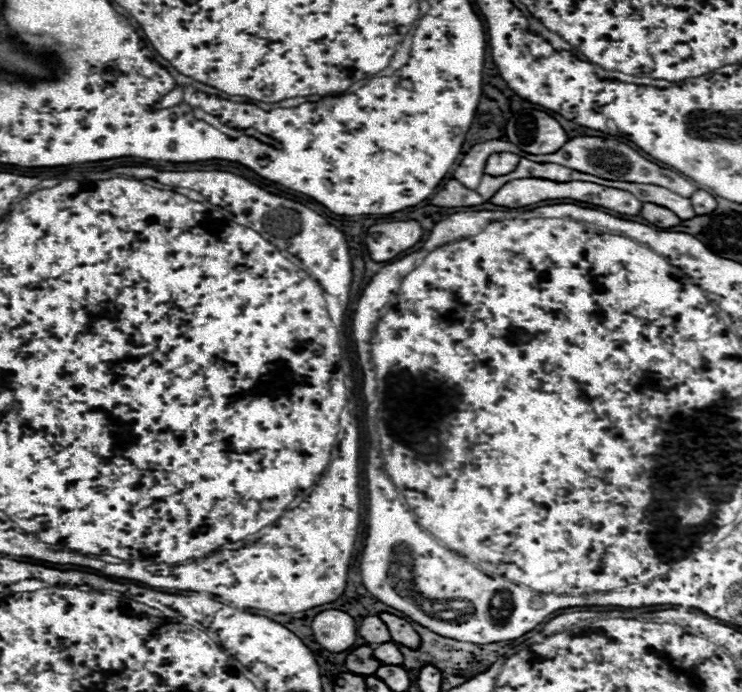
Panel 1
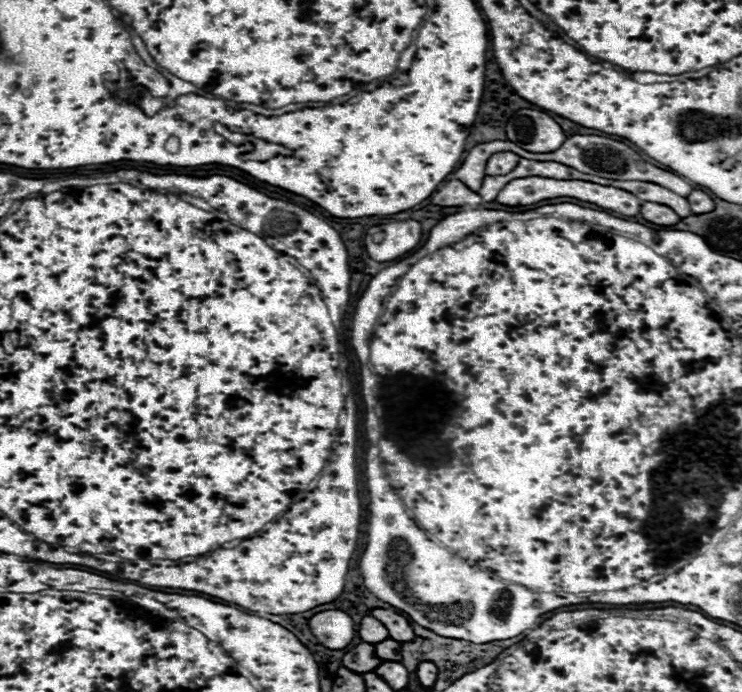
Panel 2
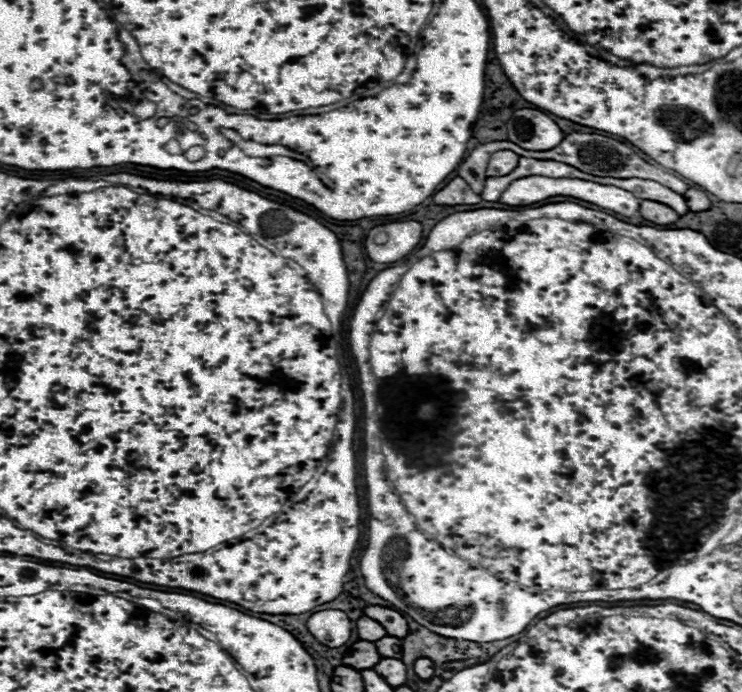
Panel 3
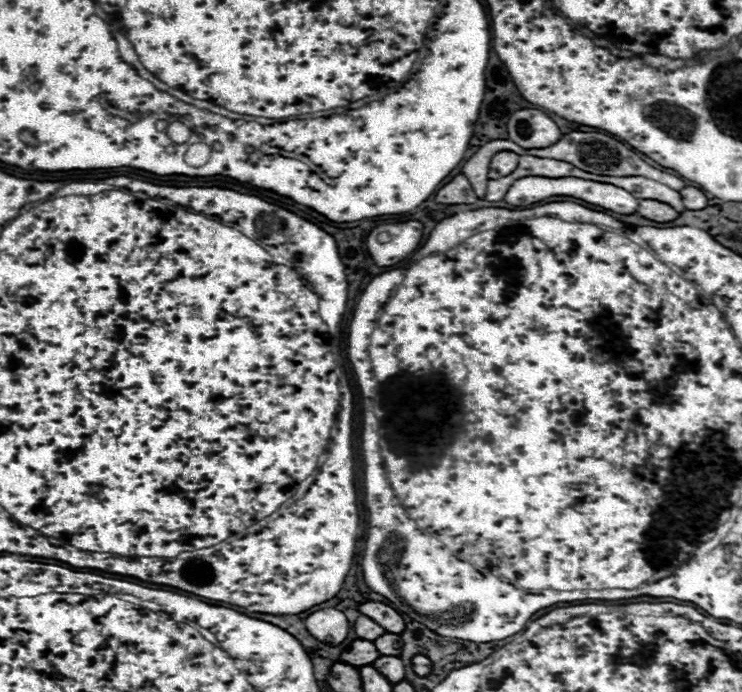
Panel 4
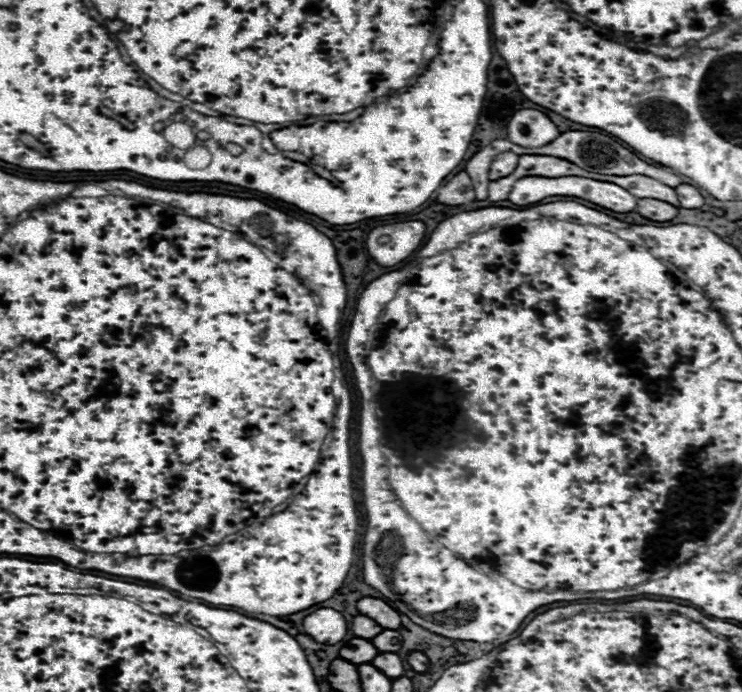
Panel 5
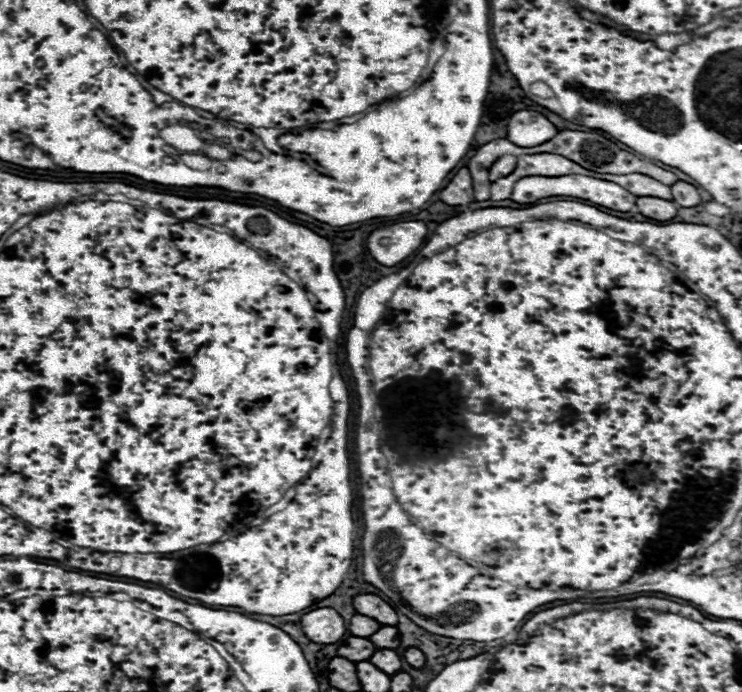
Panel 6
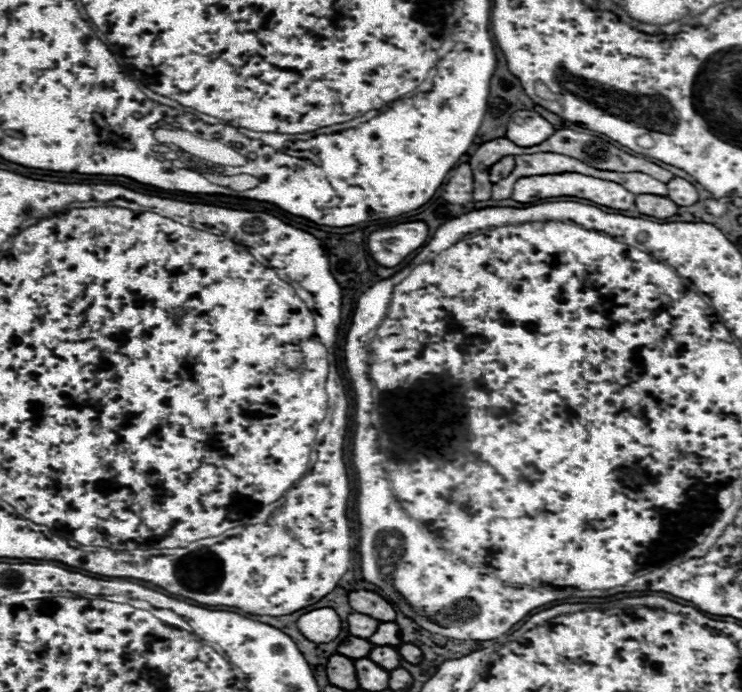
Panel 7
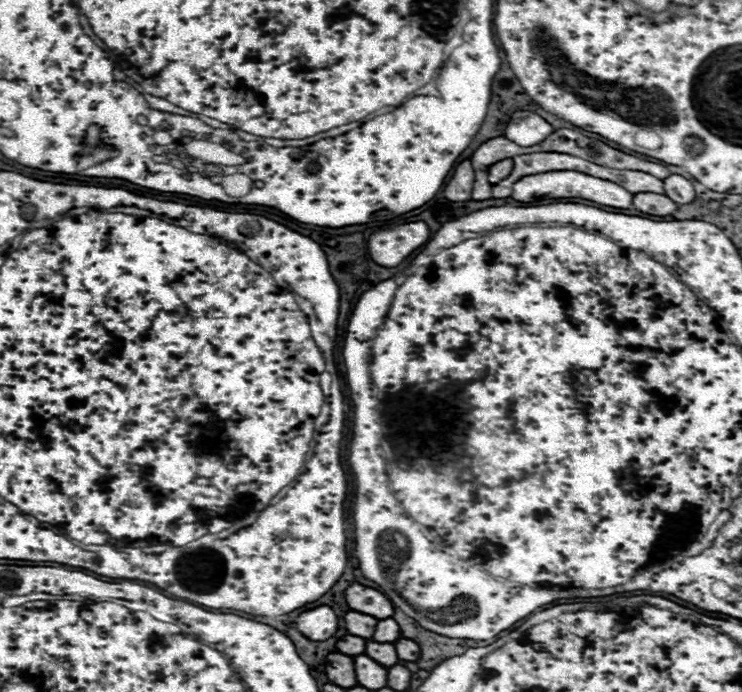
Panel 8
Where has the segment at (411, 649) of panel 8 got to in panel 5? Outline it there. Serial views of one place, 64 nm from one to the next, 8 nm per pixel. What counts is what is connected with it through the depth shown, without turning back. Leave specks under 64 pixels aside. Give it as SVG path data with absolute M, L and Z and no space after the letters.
M412 652L412 654L408 656L408 662L410 662L410 666L412 666L416 672L426 672L426 670L428 670L428 664L430 664L430 660L426 658L426 654L422 654L422 652Z

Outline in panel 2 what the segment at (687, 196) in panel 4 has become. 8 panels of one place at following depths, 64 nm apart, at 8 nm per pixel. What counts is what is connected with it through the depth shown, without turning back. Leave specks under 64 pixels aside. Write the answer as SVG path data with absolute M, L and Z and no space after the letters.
M694 190L688 196L688 202L690 202L690 208L692 208L694 214L706 214L706 212L714 210L714 200L702 190Z

